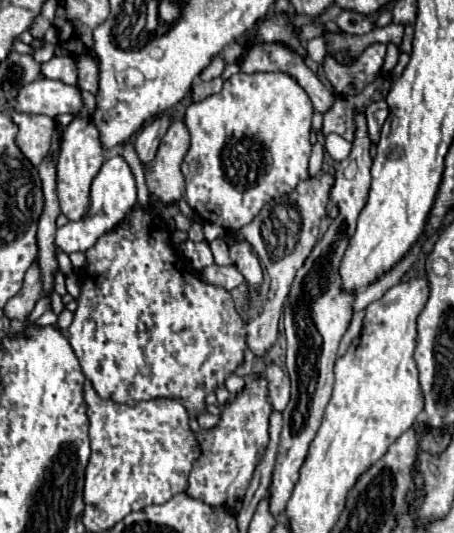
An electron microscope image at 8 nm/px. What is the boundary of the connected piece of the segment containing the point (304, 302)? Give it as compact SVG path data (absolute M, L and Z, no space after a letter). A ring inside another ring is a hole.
M364 111L354 113L354 141L352 141L352 151L348 159L338 163L338 173L336 173L336 183L330 191L332 201L340 207L340 215L332 221L328 231L324 233L322 241L318 241L302 265L302 269L296 273L296 279L292 283L290 295L284 305L284 327L286 327L286 367L288 375L292 381L292 397L286 407L284 415L284 425L282 425L282 435L280 435L280 447L276 455L276 465L274 465L274 475L268 491L268 501L270 501L270 513L274 517L280 517L282 511L286 511L286 499L290 499L290 491L294 491L294 483L298 483L300 467L306 461L308 447L314 441L314 435L318 433L324 409L330 401L332 395L332 385L334 385L334 361L336 361L336 351L342 335L346 333L350 319L352 319L352 295L344 293L340 289L340 275L338 275L338 265L340 259L348 247L350 237L356 231L356 221L358 215L366 203L368 189L370 189L370 169L372 169L372 157L370 157L370 137L368 137L368 127L366 127L366 117ZM354 163L354 175L346 177L348 165Z

